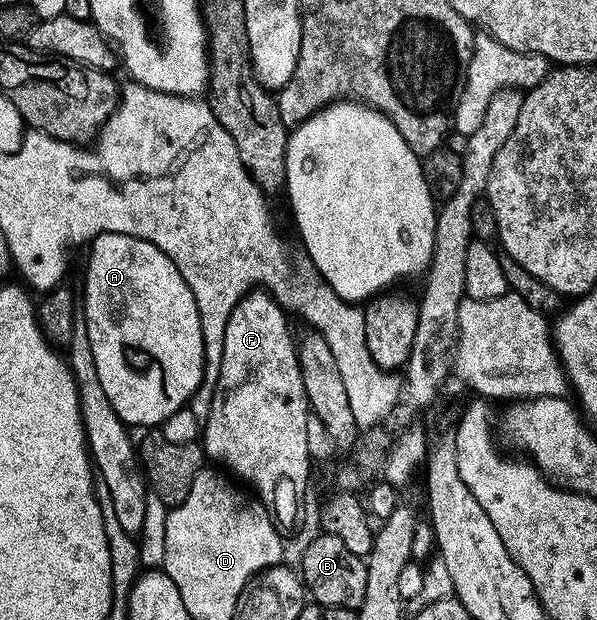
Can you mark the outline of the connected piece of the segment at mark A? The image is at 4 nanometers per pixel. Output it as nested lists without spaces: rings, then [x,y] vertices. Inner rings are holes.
[[[105,231],[104,234],[97,235],[89,244],[89,247],[90,260],[86,263],[86,315],[84,311],[84,324],[88,329],[88,339],[91,342],[92,355],[95,358],[100,384],[104,387],[104,393],[107,394],[112,409],[119,415],[123,423],[134,429],[135,427],[146,427],[142,429],[157,428],[165,419],[172,417],[172,413],[183,410],[193,400],[194,394],[197,393],[198,386],[204,378],[206,343],[202,339],[202,318],[198,315],[196,297],[192,293],[192,289],[185,283],[180,271],[176,269],[173,261],[160,248],[149,243],[147,239],[137,239],[124,233]]]

